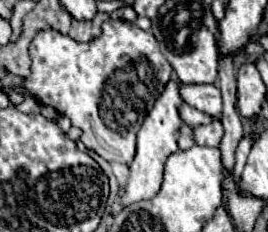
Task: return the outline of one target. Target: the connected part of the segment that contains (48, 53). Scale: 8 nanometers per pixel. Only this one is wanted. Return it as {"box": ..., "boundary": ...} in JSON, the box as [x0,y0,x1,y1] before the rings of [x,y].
{"box":[24,19,172,165],"boundary":[[[122,19],[104,21],[102,35],[88,43],[72,41],[58,31],[40,31],[30,43],[30,59],[32,73],[24,79],[26,93],[36,97],[42,105],[54,107],[60,115],[66,115],[72,125],[82,131],[80,141],[86,145],[86,149],[98,153],[110,163],[116,161],[128,165],[136,153],[136,133],[144,117],[148,115],[148,109],[152,109],[156,97],[162,93],[164,85],[172,77],[172,67],[160,53],[154,35],[142,31],[136,23]]]}

